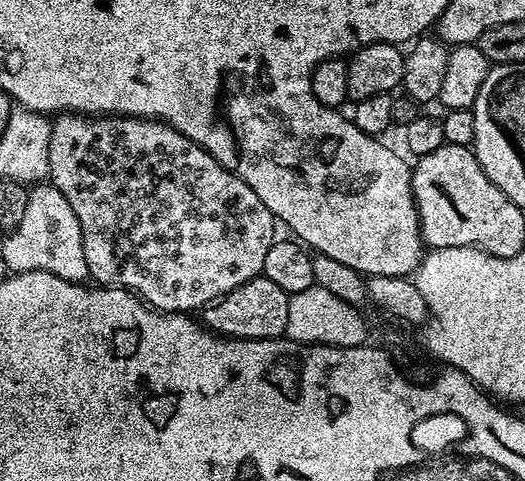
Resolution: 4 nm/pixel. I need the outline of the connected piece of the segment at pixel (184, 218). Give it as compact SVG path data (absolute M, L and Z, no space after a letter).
M59 115L50 132L48 178L66 196L82 224L88 278L101 286L129 290L165 314L203 311L246 280L261 277L266 252L278 238L277 219L258 200L254 188L159 118Z

